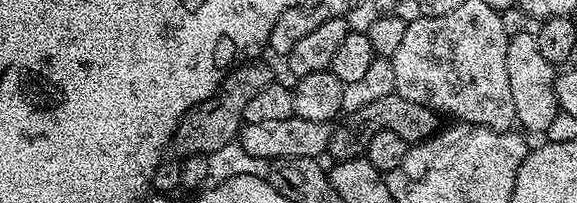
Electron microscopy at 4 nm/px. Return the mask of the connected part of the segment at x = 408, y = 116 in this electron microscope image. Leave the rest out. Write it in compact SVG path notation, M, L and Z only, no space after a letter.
M394 92L386 95L386 99L378 99L370 103L370 107L362 107L358 111L347 114L332 130L328 153L333 162L361 156L367 150L370 139L378 135L378 131L394 131L394 135L402 135L402 139L409 143L426 141L438 131L436 121L438 115L430 107L422 103L414 103L410 99L402 99Z

